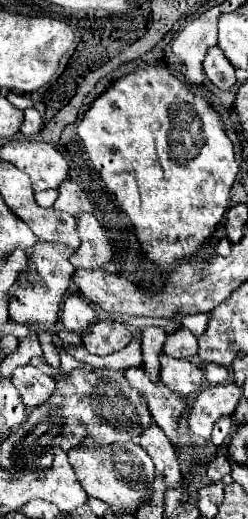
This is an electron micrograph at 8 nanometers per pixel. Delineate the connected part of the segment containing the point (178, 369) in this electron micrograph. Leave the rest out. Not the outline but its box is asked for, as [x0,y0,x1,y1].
[159,353,205,395]

